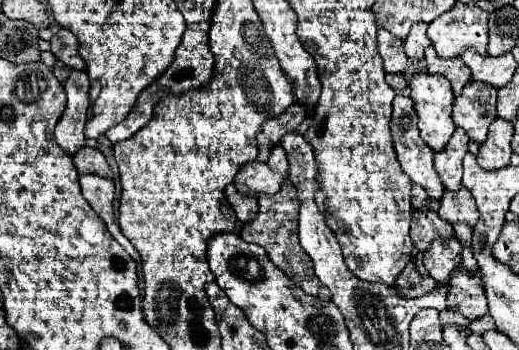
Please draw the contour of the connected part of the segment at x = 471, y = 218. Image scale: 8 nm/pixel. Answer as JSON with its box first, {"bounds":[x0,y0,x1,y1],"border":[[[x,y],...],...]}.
{"bounds":[438,186,478,226],"border":[[[460,186],[458,192],[444,190],[438,214],[446,222],[466,222],[470,226],[478,222],[478,208],[472,194],[464,186]]]}

